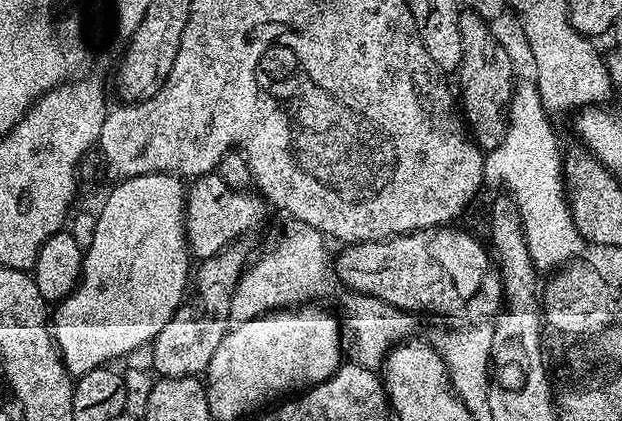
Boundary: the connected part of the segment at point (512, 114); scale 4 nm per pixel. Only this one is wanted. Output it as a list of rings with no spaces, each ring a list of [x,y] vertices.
[[[535,83],[515,85],[508,104],[502,142],[484,157],[484,179],[489,185],[504,183],[507,195],[517,204],[521,215],[526,246],[533,266],[540,274],[548,274],[581,255],[580,231],[572,221],[564,187],[562,151],[556,141],[549,113],[544,111]]]

